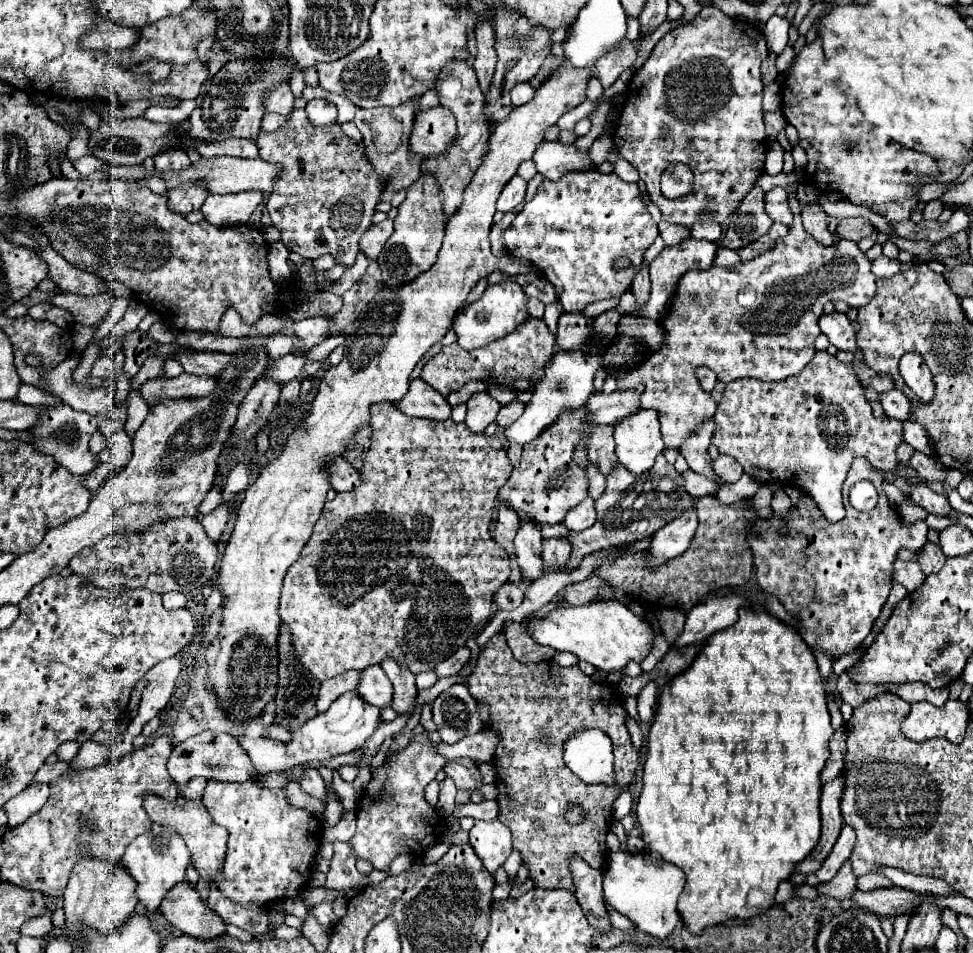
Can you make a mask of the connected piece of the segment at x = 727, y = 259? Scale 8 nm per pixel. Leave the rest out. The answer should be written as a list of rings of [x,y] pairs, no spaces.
[[[720,247],[718,253],[716,253],[716,259],[714,259],[714,265],[722,265],[722,267],[730,267],[730,265],[736,265],[740,263],[740,257],[736,251],[732,249],[724,249]]]

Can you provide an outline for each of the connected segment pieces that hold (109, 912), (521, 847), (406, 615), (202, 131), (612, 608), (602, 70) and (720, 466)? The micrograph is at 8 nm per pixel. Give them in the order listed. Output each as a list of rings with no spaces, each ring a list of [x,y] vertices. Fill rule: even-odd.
[[[96,857],[80,859],[70,875],[68,887],[64,891],[64,915],[68,925],[92,927],[98,933],[112,935],[128,921],[136,909],[136,881],[124,873],[122,865],[108,865]]]
[[[504,631],[496,633],[488,645],[482,649],[476,667],[472,675],[466,679],[468,691],[478,703],[486,703],[490,709],[490,721],[488,727],[498,735],[498,747],[494,753],[494,767],[496,767],[496,787],[498,787],[498,819],[510,827],[514,849],[520,851],[522,861],[528,867],[530,879],[536,887],[544,889],[568,889],[576,891],[572,883],[572,873],[568,867],[568,861],[572,857],[582,857],[590,867],[604,869],[604,861],[608,859],[606,849],[606,833],[610,831],[612,821],[612,801],[616,799],[616,793],[620,789],[628,789],[634,783],[634,773],[640,767],[640,753],[630,743],[630,733],[626,727],[626,709],[622,707],[622,695],[608,681],[594,681],[592,677],[584,675],[578,667],[562,667],[554,661],[538,661],[538,663],[520,663],[512,657],[512,651],[506,643]],[[580,727],[598,727],[602,729],[614,743],[614,773],[616,773],[616,785],[590,785],[580,781],[562,759],[562,745],[570,737],[572,731],[578,731]],[[570,803],[582,805],[586,811],[586,819],[580,825],[570,825],[564,817],[566,807]]]
[[[392,403],[372,405],[370,427],[372,427],[372,445],[364,457],[364,465],[360,467],[362,485],[352,491],[338,493],[336,499],[324,503],[324,511],[314,525],[314,533],[306,543],[300,559],[292,565],[290,573],[286,575],[284,587],[282,587],[280,619],[290,631],[294,655],[320,681],[336,677],[350,669],[364,669],[368,665],[384,661],[386,657],[392,657],[400,665],[408,667],[414,675],[434,669],[440,661],[448,659],[468,639],[482,633],[482,629],[492,617],[492,597],[496,589],[502,587],[510,577],[508,553],[490,535],[490,521],[492,521],[496,491],[504,485],[504,481],[512,473],[512,465],[508,461],[502,441],[496,435],[486,437],[484,433],[472,433],[466,429],[465,423],[454,423],[452,419],[428,421],[428,419],[406,417]]]
[[[274,55],[272,59],[234,59],[210,81],[206,79],[200,95],[196,97],[196,109],[190,115],[190,137],[194,141],[224,141],[230,137],[256,139],[260,121],[266,113],[262,107],[262,93],[278,87],[292,77],[290,57]]]
[[[596,601],[580,607],[558,605],[546,619],[528,621],[528,633],[540,643],[556,651],[570,651],[582,661],[596,665],[600,671],[610,673],[622,669],[628,661],[642,663],[654,643],[654,627],[644,617],[630,611],[620,601]]]
[[[620,41],[620,45],[616,45],[608,57],[600,57],[600,61],[596,61],[596,77],[604,87],[610,87],[636,61],[636,57],[636,41]]]
[[[720,455],[714,463],[712,463],[712,469],[714,473],[724,481],[724,483],[734,483],[738,481],[744,471],[742,471],[742,465],[734,459],[734,457],[726,457],[726,455]]]

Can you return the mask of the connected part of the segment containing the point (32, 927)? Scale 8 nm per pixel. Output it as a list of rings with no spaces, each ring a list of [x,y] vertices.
[[[46,911],[42,917],[30,919],[26,921],[26,925],[22,925],[20,933],[22,935],[32,935],[32,937],[44,937],[48,935],[52,929],[52,921],[50,921],[50,911]]]

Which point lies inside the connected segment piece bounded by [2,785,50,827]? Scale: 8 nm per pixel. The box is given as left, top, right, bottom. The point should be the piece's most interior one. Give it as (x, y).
(30, 800)

